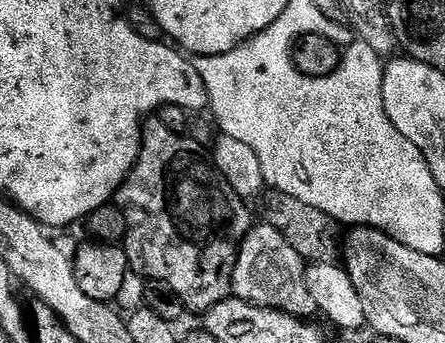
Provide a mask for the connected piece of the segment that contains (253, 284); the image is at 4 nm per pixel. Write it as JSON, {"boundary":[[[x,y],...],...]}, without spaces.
{"boundary":[[[264,222],[254,223],[237,252],[232,295],[260,308],[274,308],[302,318],[316,317],[315,298],[311,298],[311,290],[307,290],[305,281],[306,267],[306,261],[279,230]]]}

